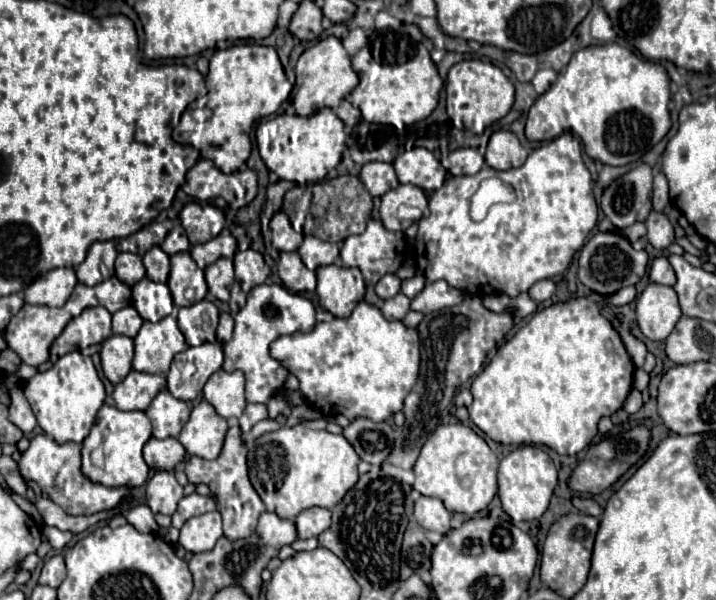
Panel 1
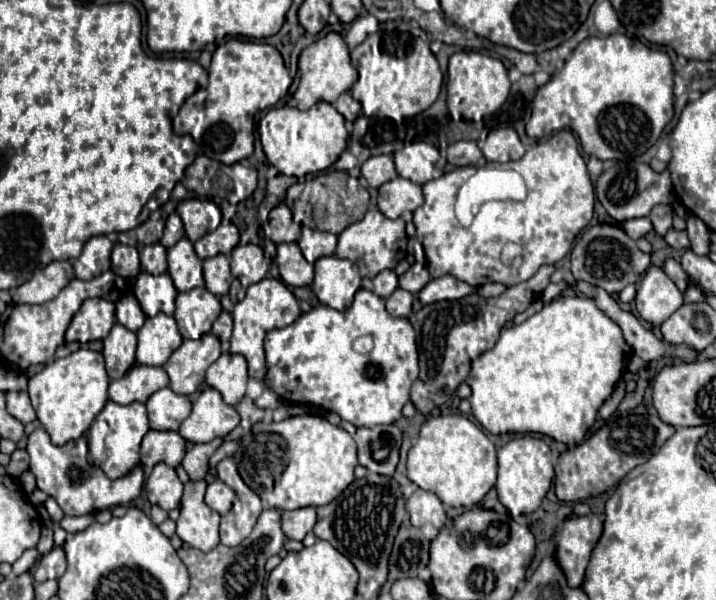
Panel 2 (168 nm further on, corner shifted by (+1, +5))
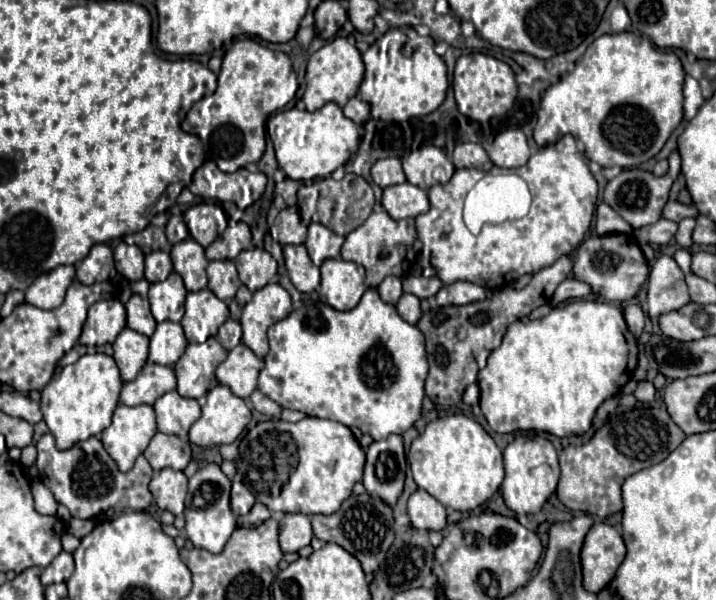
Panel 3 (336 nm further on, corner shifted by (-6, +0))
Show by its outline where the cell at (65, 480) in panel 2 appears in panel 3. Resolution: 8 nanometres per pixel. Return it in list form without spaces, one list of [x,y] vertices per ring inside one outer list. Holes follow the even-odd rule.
[[[46,433],[40,441],[38,441],[38,461],[36,461],[36,467],[40,471],[40,481],[54,493],[54,499],[62,505],[66,505],[72,513],[72,517],[78,517],[78,519],[92,519],[92,517],[98,517],[100,513],[108,511],[108,509],[134,509],[134,511],[146,511],[152,503],[152,495],[148,491],[148,483],[152,479],[152,467],[148,465],[148,461],[140,455],[136,459],[136,465],[128,471],[128,473],[122,473],[116,465],[116,461],[112,461],[112,457],[106,453],[106,449],[102,447],[100,439],[96,437],[90,437],[88,443],[86,443],[86,451],[80,447],[80,445],[74,445],[72,449],[66,449],[66,451],[60,451],[56,445],[54,445],[54,437],[52,433]]]

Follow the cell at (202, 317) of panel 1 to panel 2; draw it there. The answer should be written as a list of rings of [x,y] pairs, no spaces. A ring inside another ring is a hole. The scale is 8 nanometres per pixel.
[[[193,288],[183,292],[175,300],[175,320],[183,338],[201,338],[211,332],[213,322],[221,314],[219,298],[207,292],[207,288]]]

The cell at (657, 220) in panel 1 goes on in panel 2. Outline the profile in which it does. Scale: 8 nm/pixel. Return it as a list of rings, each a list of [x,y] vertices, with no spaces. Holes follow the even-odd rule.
[[[659,204],[657,208],[653,208],[653,212],[649,214],[649,220],[653,224],[653,230],[657,236],[665,236],[671,230],[671,220],[673,220],[673,212],[671,206],[663,206]]]

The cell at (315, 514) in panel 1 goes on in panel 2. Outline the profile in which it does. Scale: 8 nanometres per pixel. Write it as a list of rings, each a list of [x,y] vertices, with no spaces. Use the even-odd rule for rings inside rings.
[[[313,506],[283,512],[283,532],[291,540],[303,540],[305,534],[309,534],[317,522],[317,510]]]

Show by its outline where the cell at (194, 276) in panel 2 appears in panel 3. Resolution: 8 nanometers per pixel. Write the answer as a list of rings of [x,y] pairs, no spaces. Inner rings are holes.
[[[184,239],[176,243],[170,251],[174,271],[184,279],[188,291],[200,291],[206,287],[206,267],[208,259],[204,257],[204,247],[194,239]]]

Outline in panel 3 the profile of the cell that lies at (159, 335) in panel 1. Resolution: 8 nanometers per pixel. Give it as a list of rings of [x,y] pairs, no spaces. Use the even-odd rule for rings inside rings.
[[[162,321],[158,323],[154,335],[150,337],[148,361],[172,367],[182,357],[186,345],[188,341],[184,337],[182,325],[174,321]]]

